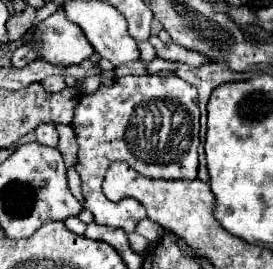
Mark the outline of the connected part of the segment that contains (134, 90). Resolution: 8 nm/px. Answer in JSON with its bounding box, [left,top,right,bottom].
[72,75,200,233]

